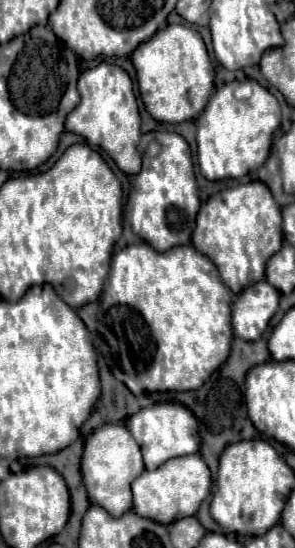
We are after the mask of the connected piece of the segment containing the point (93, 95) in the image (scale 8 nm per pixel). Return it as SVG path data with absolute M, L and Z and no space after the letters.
M99 63L97 67L81 73L77 89L79 89L81 101L73 109L73 113L69 113L65 121L65 129L85 137L91 147L103 149L123 173L127 175L139 173L141 155L137 153L137 143L141 137L141 131L139 131L141 117L137 109L137 99L133 95L133 83L127 71L111 63Z

